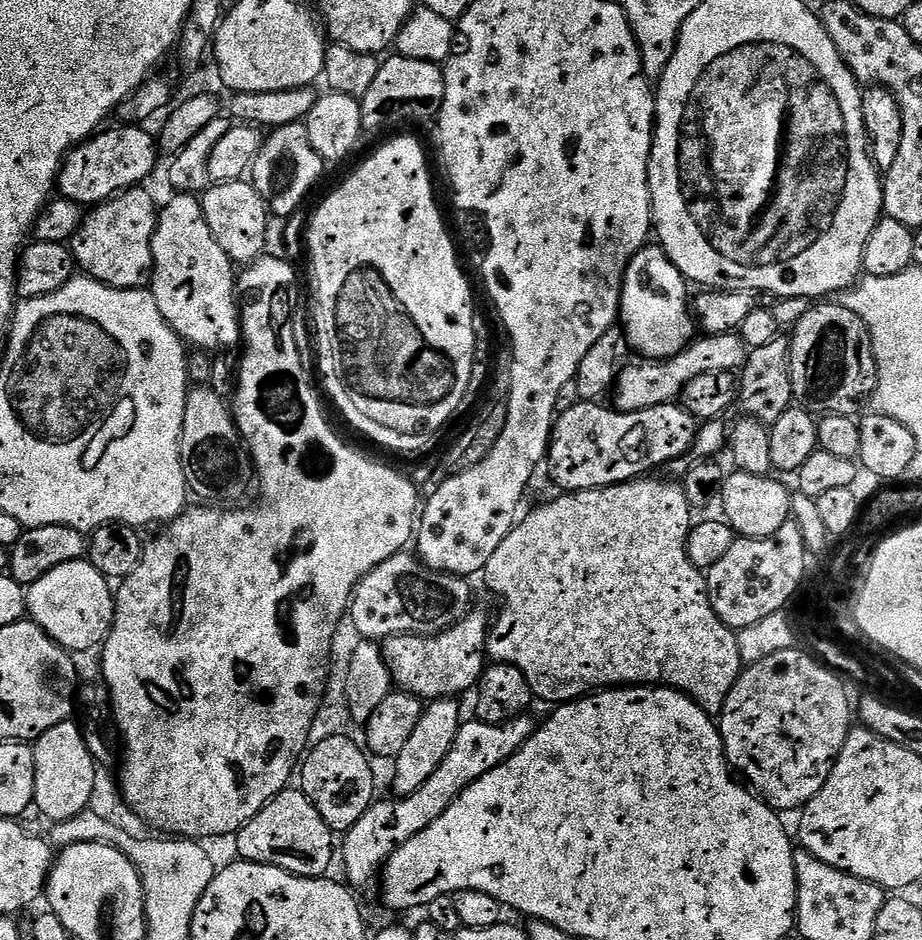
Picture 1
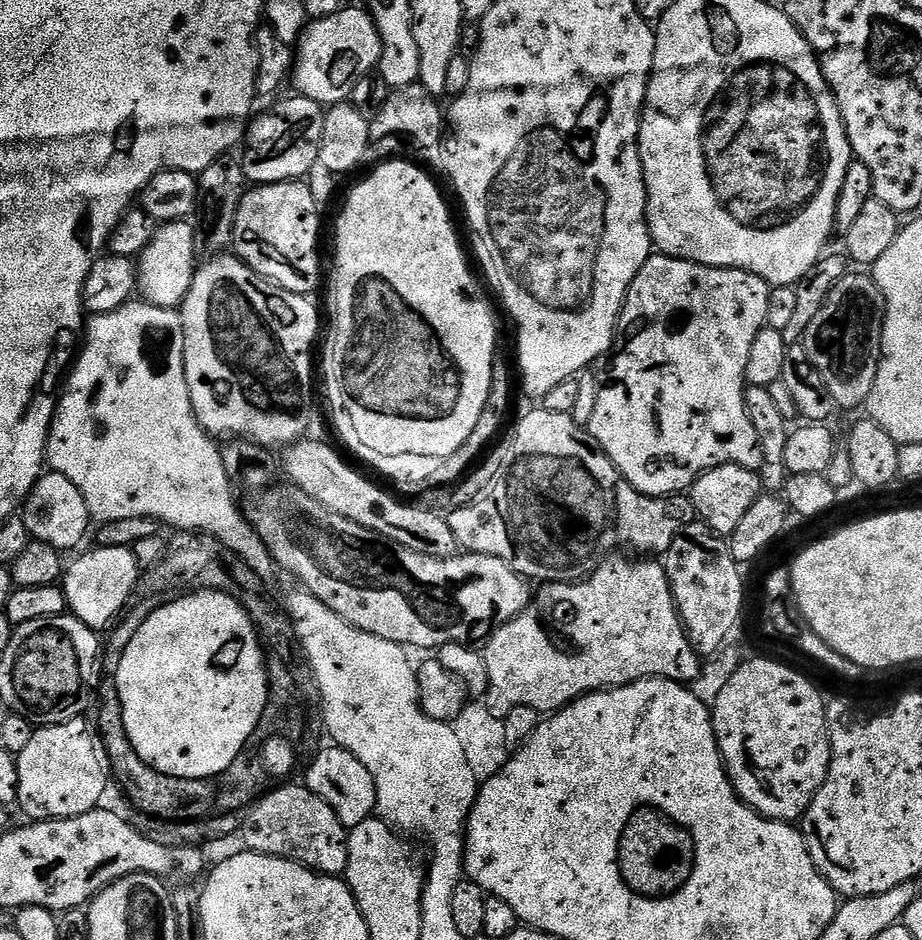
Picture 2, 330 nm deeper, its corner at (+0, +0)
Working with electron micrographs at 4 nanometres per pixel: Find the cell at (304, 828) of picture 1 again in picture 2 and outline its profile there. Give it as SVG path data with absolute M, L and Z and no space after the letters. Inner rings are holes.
M289 783L263 796L247 809L242 837L249 852L293 860L321 876L343 877L348 870L349 829L338 822L338 814L309 788Z

